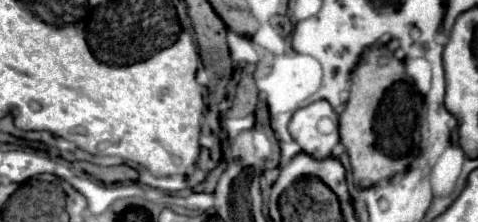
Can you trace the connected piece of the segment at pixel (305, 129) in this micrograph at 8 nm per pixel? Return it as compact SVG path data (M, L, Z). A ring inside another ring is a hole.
M313 101L293 113L289 133L299 143L301 151L313 155L315 159L325 159L339 143L337 113L329 101Z

